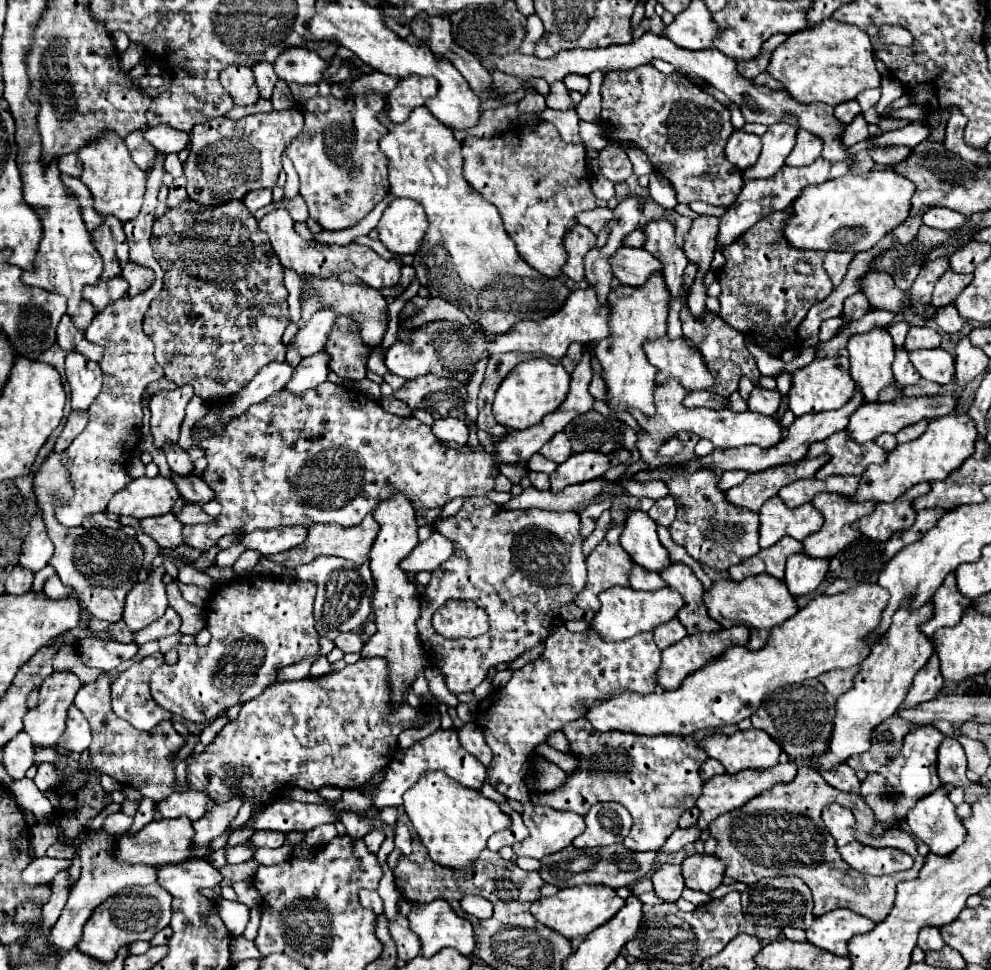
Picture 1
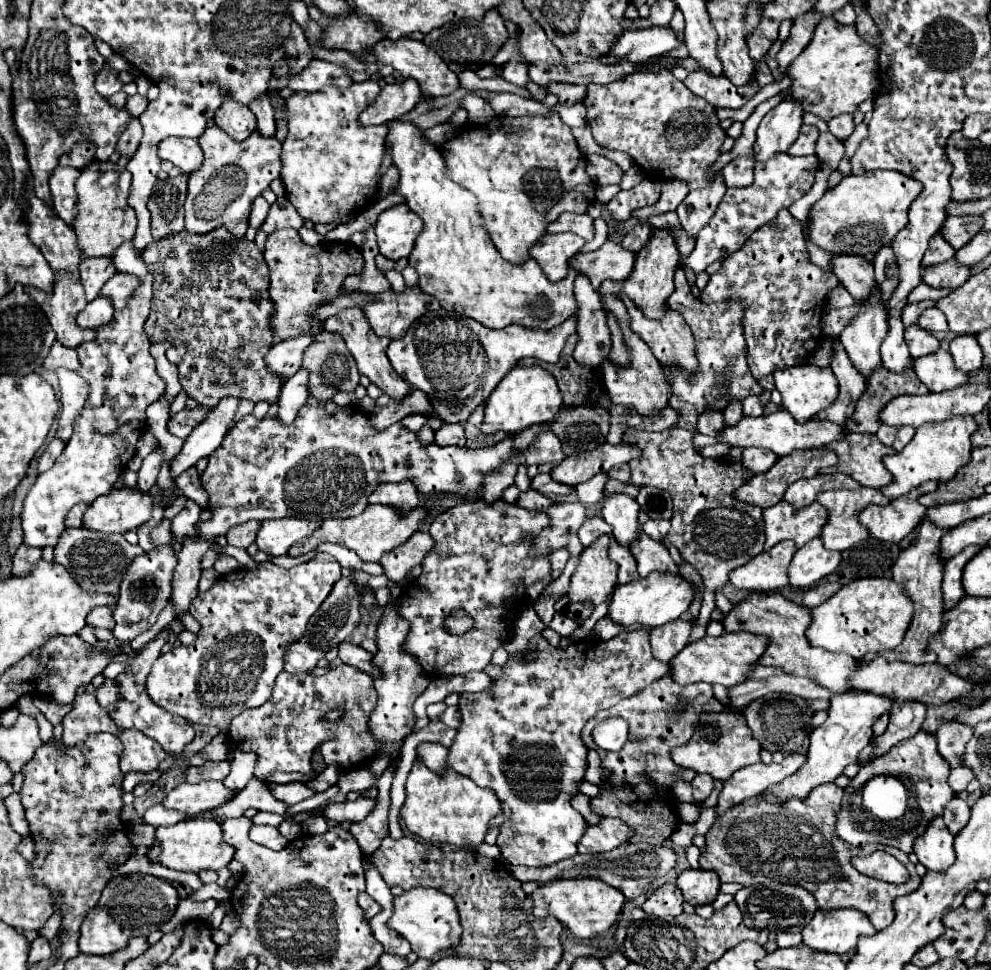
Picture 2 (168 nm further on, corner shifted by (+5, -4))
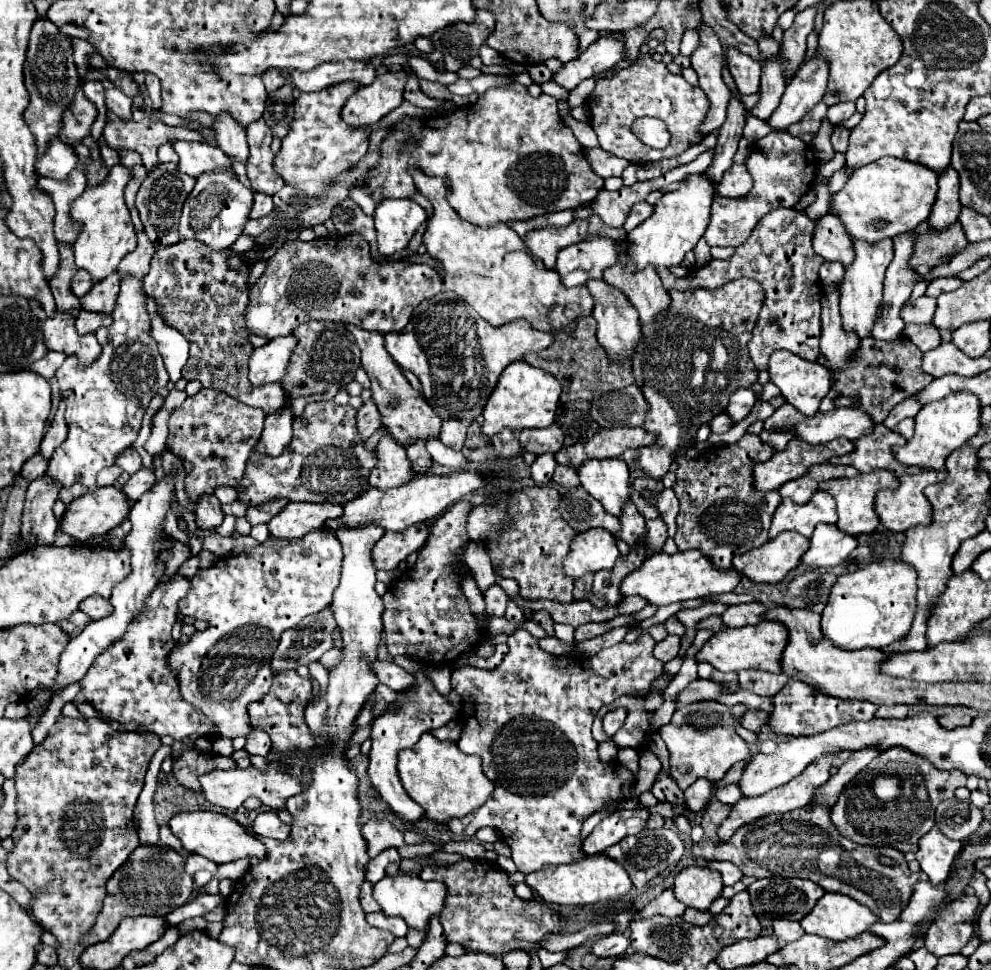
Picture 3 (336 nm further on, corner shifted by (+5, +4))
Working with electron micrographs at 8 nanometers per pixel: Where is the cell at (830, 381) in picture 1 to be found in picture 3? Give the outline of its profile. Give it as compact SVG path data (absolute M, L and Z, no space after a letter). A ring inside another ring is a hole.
M776 350L770 356L770 364L768 364L768 374L770 380L780 388L782 396L786 398L788 404L792 404L798 412L806 414L806 416L814 416L818 412L820 400L828 394L830 390L830 370L818 362L806 362L802 358L798 358L792 352L786 350Z

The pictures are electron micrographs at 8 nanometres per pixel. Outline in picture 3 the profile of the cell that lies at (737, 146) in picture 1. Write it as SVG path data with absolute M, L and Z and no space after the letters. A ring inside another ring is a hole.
M732 164L724 176L722 176L722 182L718 184L716 192L720 196L728 196L728 198L740 198L740 196L746 196L752 188L752 178L746 170L744 164Z

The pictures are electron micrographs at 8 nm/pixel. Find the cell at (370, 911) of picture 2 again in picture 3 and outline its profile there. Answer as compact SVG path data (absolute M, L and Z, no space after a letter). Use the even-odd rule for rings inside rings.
M364 882L364 884L362 884L360 904L362 904L362 908L364 908L366 914L368 914L368 912L378 912L378 910L380 910L380 906L378 906L378 904L374 902L374 898L372 898L372 884L370 884L370 882Z

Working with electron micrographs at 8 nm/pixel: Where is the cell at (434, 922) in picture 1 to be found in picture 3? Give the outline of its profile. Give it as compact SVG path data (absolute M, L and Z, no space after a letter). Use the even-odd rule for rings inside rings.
M398 874L398 876L384 876L380 882L374 884L374 900L380 904L382 912L388 916L400 916L404 922L418 930L428 932L430 918L438 916L446 904L446 884L444 882L424 882L418 876Z

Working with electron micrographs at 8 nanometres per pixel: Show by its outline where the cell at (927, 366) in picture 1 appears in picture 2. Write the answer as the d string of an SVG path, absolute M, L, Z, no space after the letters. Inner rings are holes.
M938 350L934 354L916 358L914 370L918 378L928 386L930 392L942 392L942 390L962 386L970 378L970 374L964 374L954 366L952 356L946 350Z

